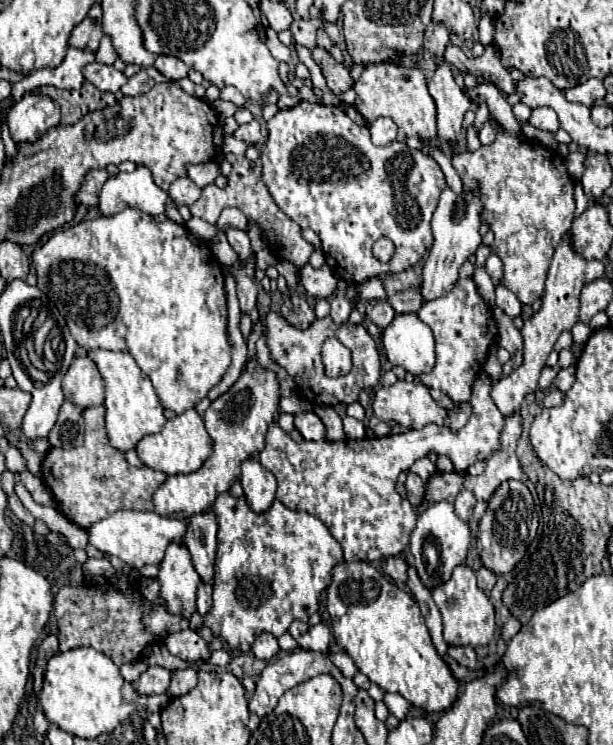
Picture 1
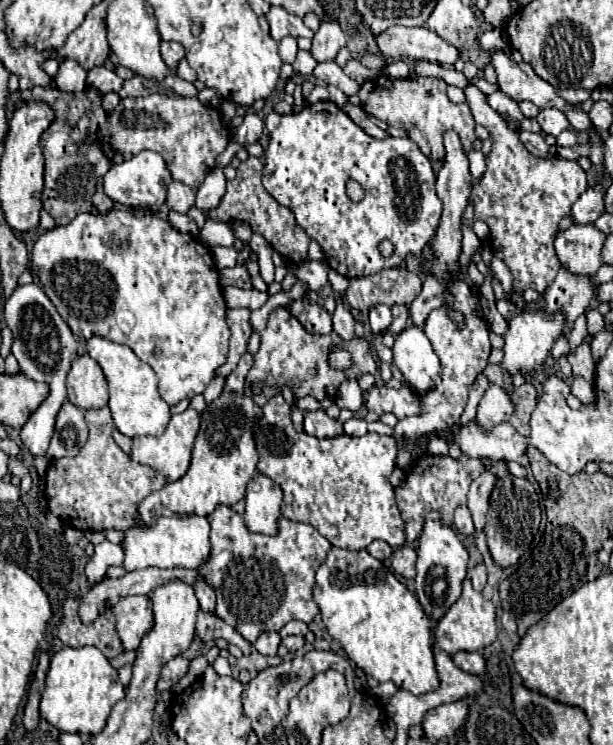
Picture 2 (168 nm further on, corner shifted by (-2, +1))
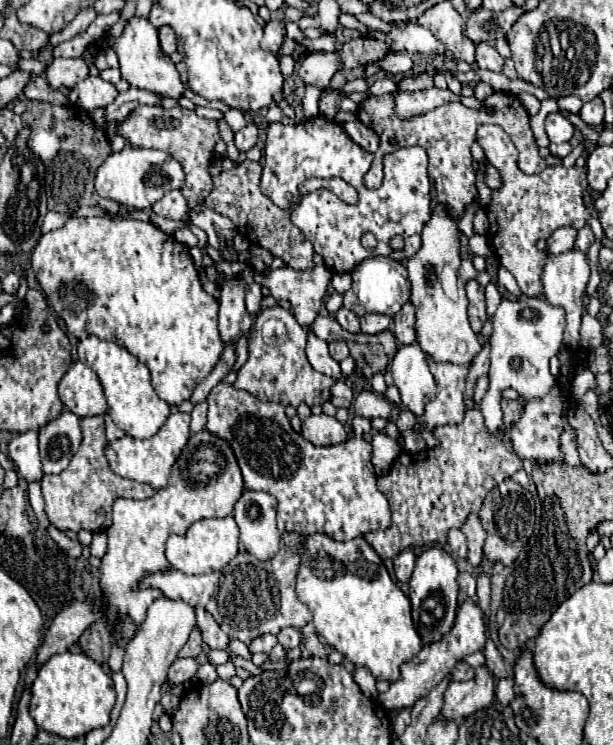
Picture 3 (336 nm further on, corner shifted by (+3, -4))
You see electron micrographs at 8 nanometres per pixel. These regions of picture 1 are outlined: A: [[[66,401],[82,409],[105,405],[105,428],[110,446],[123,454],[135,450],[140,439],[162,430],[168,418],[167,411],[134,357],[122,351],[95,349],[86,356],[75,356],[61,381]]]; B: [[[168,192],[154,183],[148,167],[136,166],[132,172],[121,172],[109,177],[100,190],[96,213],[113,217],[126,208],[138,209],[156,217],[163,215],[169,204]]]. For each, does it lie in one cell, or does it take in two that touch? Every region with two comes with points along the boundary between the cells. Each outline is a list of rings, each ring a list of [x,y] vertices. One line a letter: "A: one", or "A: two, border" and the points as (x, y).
A: two, border (88, 356), (96, 365), (103, 381), (103, 404)
B: one

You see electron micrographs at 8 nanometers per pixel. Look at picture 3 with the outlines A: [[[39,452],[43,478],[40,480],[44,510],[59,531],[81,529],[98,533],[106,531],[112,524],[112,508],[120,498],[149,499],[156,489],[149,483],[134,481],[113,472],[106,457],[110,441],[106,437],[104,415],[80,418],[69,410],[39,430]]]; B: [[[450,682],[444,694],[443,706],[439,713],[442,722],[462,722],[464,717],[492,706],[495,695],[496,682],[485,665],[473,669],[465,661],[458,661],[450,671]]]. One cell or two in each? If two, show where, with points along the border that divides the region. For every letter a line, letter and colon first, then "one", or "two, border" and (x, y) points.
A: two, border (80, 418), (81, 441), (77, 450), (70, 458), (68, 464), (59, 472), (44, 474)
B: two, border (475, 668), (474, 676), (469, 680), (451, 679)

